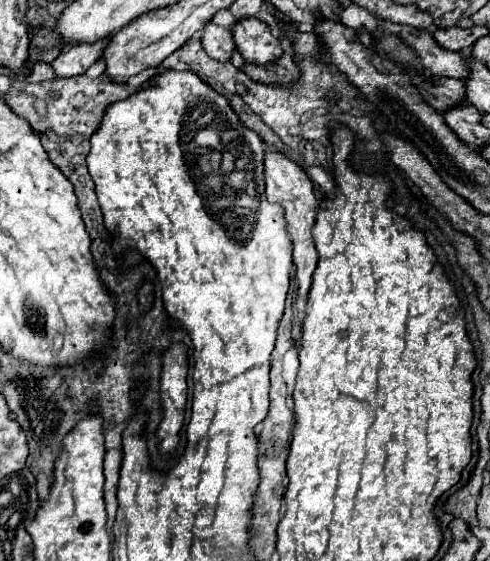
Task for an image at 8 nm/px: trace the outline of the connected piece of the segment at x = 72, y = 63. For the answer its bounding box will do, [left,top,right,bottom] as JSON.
[52,37,110,77]

